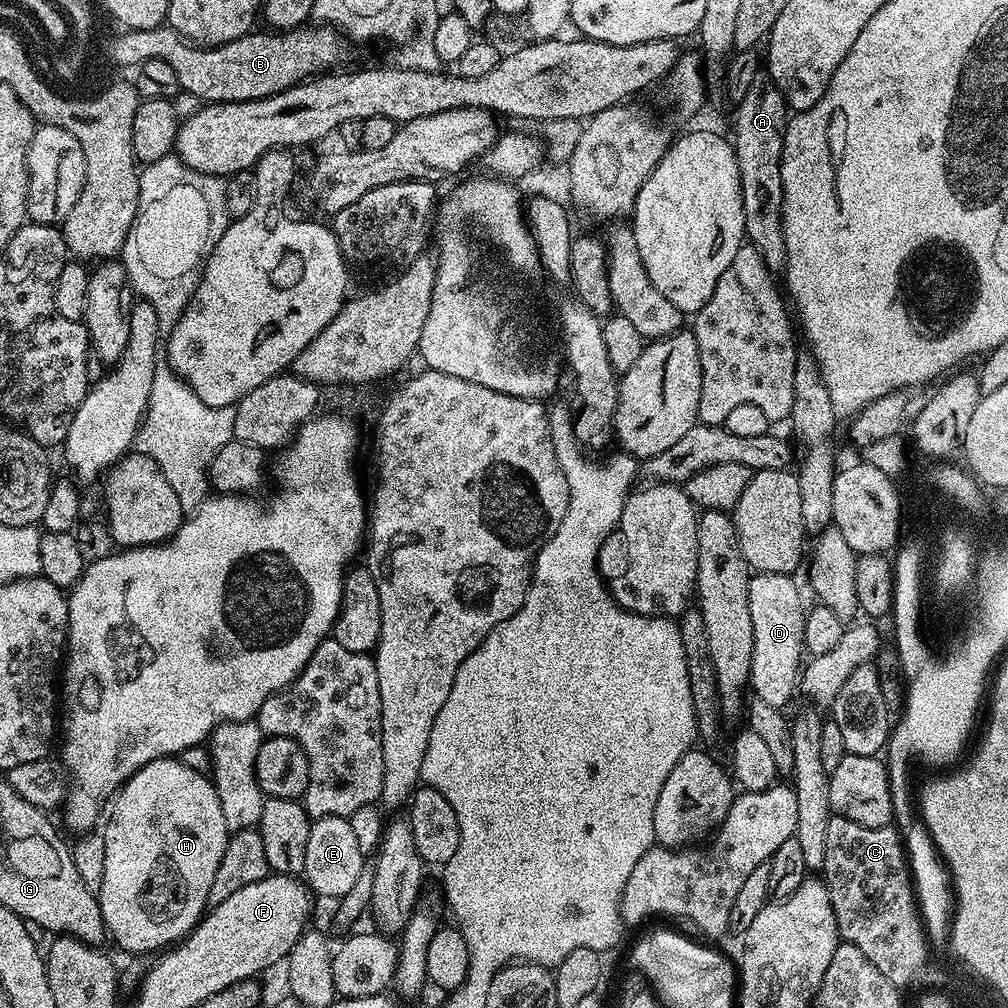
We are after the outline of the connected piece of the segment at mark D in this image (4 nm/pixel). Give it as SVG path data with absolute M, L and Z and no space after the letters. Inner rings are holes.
M762 572L753 575L748 582L748 597L750 598L750 626L754 626L754 654L752 655L751 691L755 699L766 702L766 706L774 706L781 710L787 709L792 695L797 695L798 681L802 675L802 659L806 649L804 646L804 618L806 603L800 597L800 588L792 581L791 575L770 574Z

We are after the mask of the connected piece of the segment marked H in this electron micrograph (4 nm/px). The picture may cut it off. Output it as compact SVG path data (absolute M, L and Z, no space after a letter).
M178 758L155 760L139 768L124 783L111 808L112 817L108 820L108 829L103 829L102 832L106 842L106 874L104 875L102 886L98 890L104 926L110 940L113 940L118 947L125 948L128 952L157 951L156 953L159 953L161 950L167 949L169 946L183 940L200 923L208 908L210 886L214 886L214 874L218 874L218 862L222 862L222 854L226 850L226 842L230 835L226 826L226 818L222 818L222 806L216 793L216 785L212 783L205 773L190 770L190 766L182 766L182 762Z

